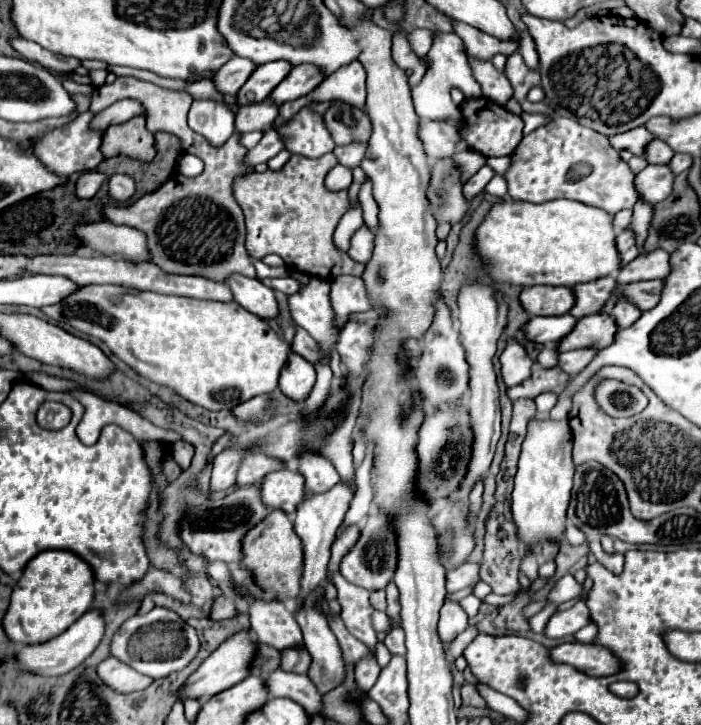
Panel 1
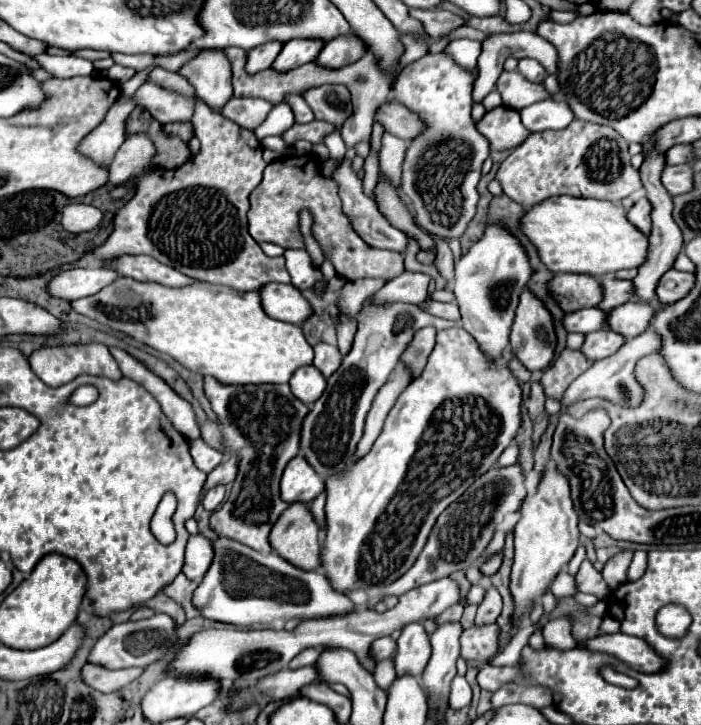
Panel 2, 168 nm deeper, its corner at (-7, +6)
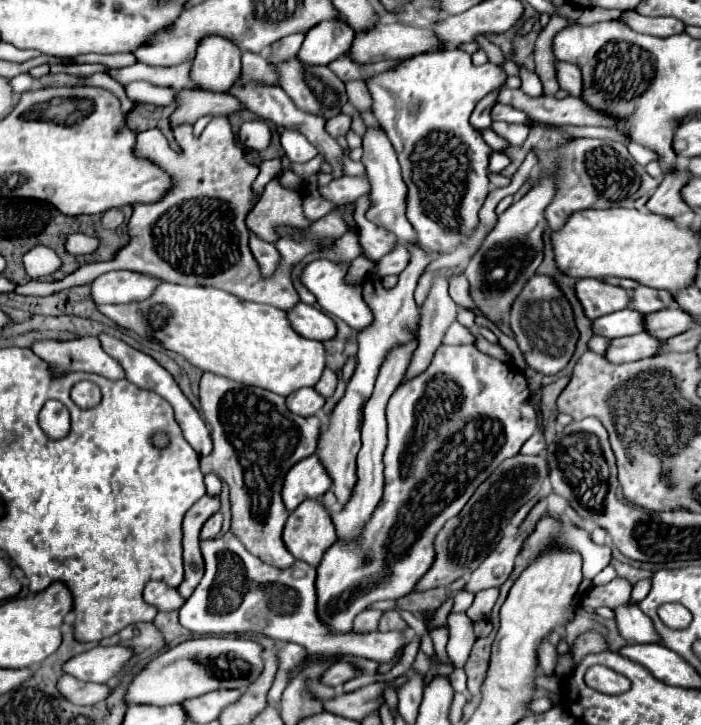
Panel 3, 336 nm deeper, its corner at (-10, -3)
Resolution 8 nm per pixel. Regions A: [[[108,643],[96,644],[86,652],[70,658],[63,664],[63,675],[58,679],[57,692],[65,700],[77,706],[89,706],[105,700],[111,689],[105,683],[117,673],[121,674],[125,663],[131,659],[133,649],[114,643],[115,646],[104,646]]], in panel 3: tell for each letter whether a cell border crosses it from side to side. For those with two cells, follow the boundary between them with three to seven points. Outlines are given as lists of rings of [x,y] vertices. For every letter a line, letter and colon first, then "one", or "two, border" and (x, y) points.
A: two, border (63, 675), (68, 674), (82, 681), (104, 684)

